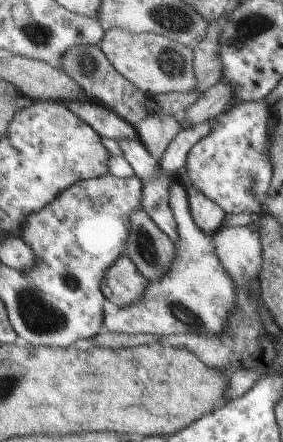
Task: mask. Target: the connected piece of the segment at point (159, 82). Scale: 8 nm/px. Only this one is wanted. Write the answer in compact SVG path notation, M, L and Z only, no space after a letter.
M118 27L108 28L99 47L114 69L145 94L153 96L154 93L170 91L186 93L197 85L192 73L192 49L166 36L144 32L134 34Z

